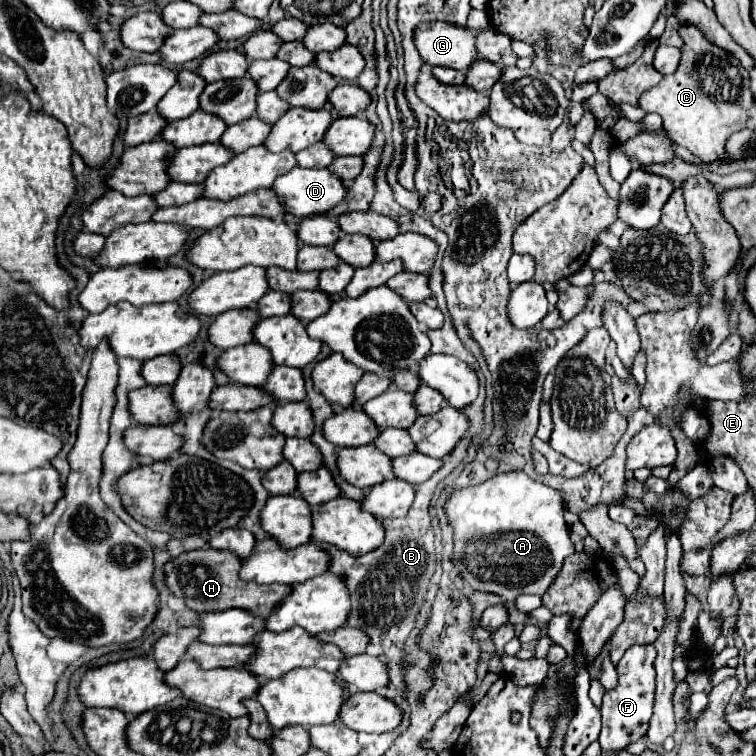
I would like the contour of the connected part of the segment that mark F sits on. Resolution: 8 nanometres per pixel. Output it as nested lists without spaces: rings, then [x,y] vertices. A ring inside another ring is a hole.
[[[631,646],[623,658],[617,664],[619,684],[603,696],[601,706],[601,718],[603,718],[603,730],[599,736],[599,744],[603,752],[611,750],[625,750],[635,740],[643,738],[649,728],[649,718],[653,714],[653,696],[655,696],[655,646]]]

